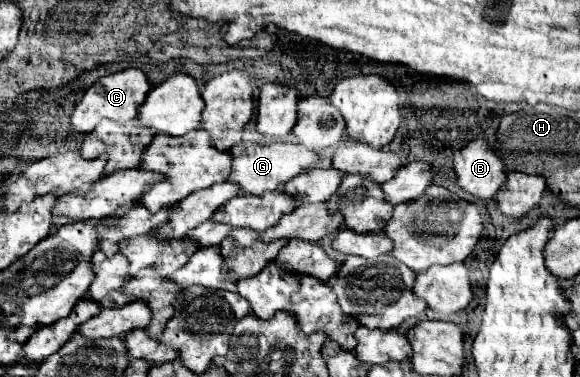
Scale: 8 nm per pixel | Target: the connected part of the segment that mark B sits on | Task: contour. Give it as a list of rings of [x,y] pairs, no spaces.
[[[476,136],[454,152],[454,170],[462,190],[486,202],[506,180],[504,162],[484,136]]]

